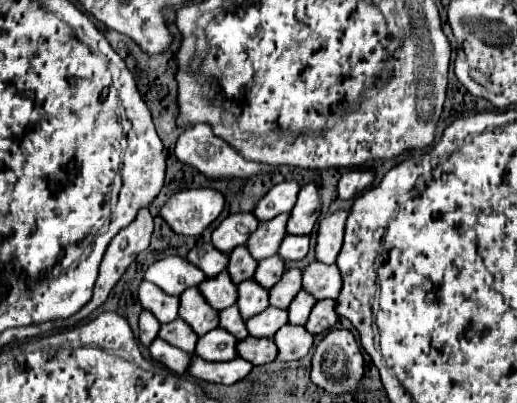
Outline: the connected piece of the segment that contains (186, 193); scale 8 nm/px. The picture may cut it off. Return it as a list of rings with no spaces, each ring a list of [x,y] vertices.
[[[211,188],[181,190],[161,208],[161,218],[183,236],[199,236],[223,210],[223,194]]]

